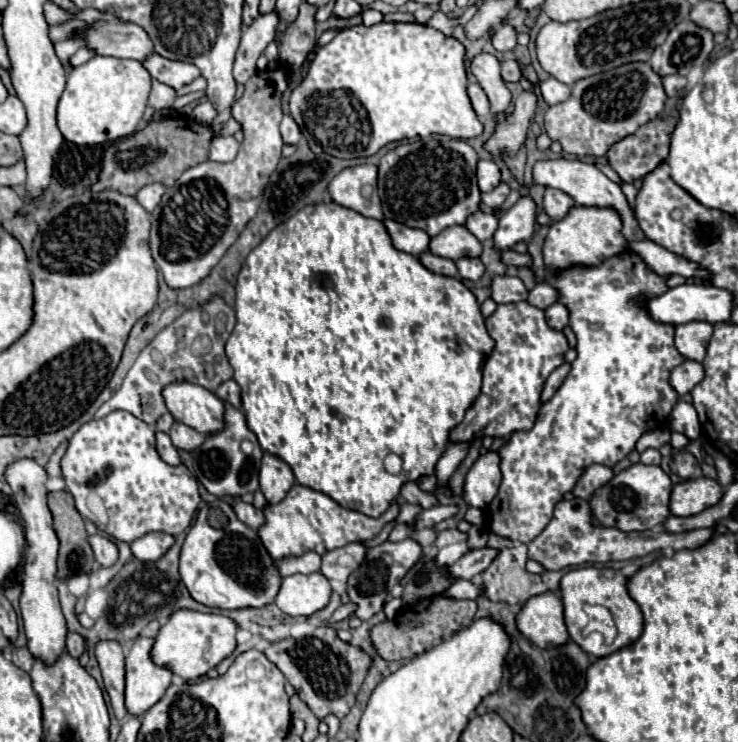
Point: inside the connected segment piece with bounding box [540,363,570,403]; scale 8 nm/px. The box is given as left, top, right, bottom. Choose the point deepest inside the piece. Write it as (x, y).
(557, 378)

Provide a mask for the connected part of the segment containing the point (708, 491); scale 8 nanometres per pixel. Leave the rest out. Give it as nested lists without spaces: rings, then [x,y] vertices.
[[[694,479],[674,485],[670,495],[670,513],[676,517],[690,517],[722,499],[722,487],[714,479]]]

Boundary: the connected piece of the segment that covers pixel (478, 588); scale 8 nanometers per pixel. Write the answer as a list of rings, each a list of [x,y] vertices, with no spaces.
[[[458,579],[458,581],[454,581],[454,585],[448,587],[446,595],[456,597],[456,599],[478,599],[480,595],[484,595],[484,591],[482,591],[482,583]]]

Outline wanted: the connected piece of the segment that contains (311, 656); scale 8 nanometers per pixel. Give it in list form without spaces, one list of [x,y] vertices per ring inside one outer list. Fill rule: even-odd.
[[[328,625],[318,627],[302,641],[284,639],[274,643],[266,651],[266,657],[284,673],[284,677],[296,689],[298,697],[312,709],[318,719],[324,719],[328,713],[342,719],[350,711],[350,705],[354,705],[356,693],[370,667],[370,657],[362,649],[340,641],[336,631]]]

